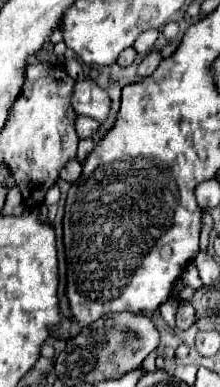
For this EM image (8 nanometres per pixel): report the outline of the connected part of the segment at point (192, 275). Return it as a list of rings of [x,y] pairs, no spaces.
[[[189,265],[181,275],[181,280],[185,286],[191,286],[193,290],[203,286],[197,268]]]

